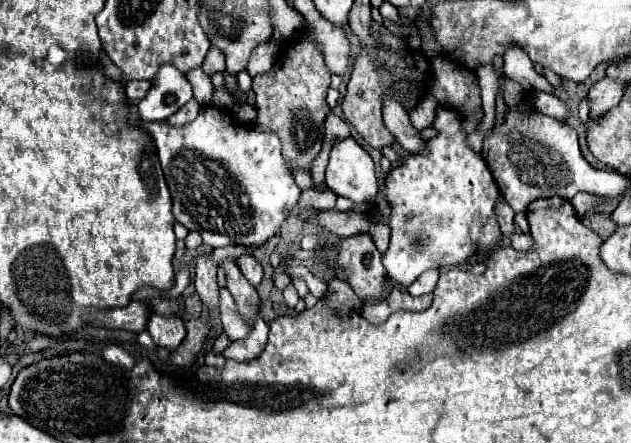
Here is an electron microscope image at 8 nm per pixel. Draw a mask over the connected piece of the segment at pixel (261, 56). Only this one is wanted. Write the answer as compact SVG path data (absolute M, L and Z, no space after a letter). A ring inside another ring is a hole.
M269 40L269 42L263 42L263 44L255 46L253 54L249 58L249 64L247 64L247 72L251 76L269 72L273 62L275 62L275 58L277 58L277 52L279 52L279 46L277 46L275 40Z

